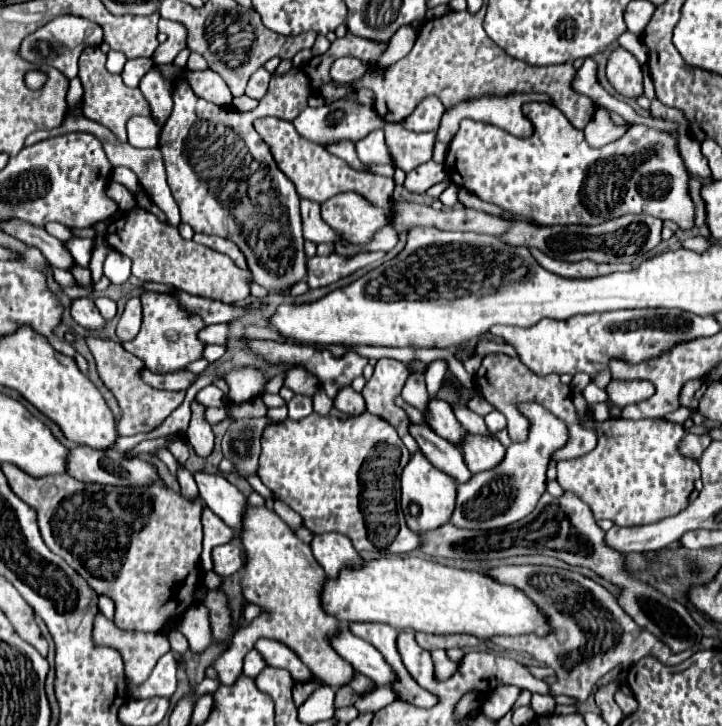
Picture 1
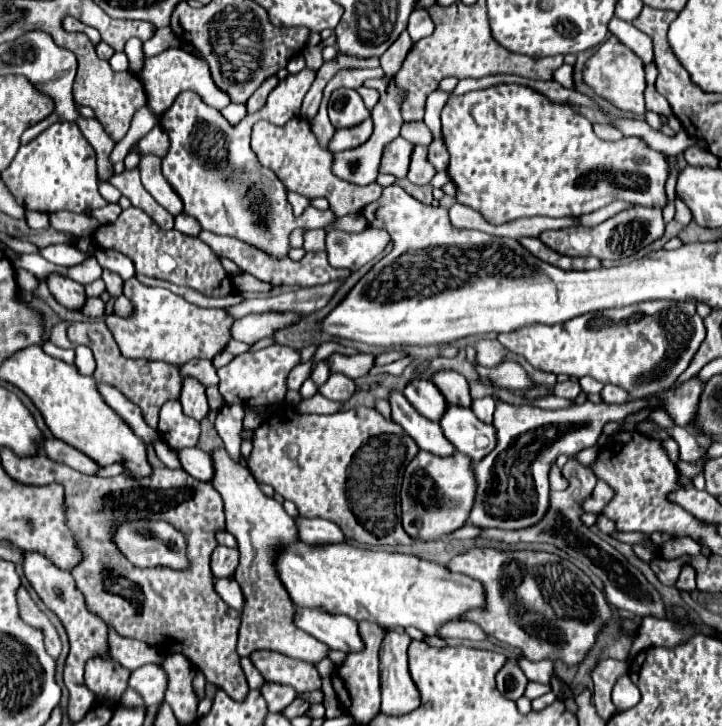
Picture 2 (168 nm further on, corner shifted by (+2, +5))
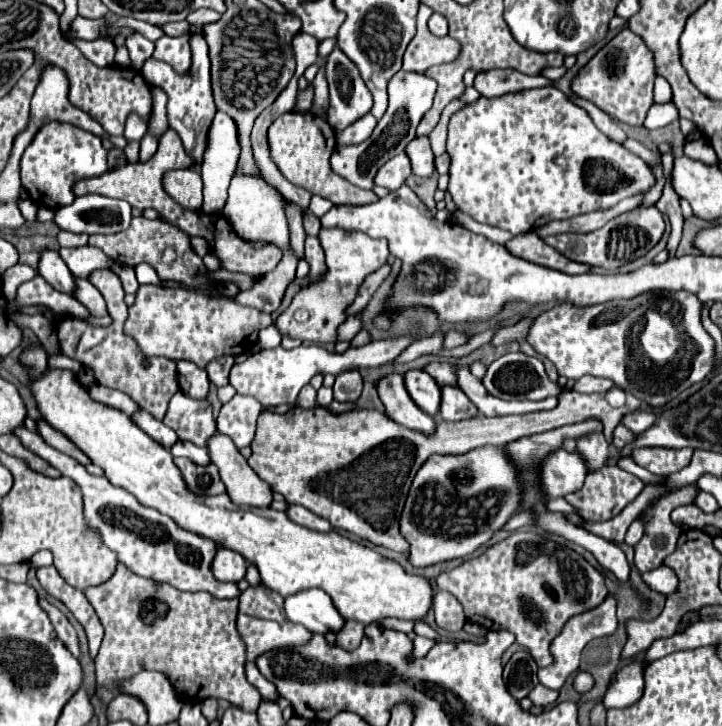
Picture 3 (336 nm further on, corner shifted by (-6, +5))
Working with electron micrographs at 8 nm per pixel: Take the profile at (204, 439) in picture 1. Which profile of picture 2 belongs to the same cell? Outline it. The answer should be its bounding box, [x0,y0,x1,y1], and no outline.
[179,378,209,420]

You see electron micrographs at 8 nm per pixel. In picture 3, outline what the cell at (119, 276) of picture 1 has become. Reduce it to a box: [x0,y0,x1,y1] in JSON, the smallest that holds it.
[135,264,161,284]

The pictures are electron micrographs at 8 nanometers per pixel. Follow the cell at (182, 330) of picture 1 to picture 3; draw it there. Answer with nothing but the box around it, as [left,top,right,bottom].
[125,284,273,368]

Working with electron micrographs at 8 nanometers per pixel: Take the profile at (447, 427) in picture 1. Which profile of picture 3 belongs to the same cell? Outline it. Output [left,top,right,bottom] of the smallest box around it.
[405,370,441,416]

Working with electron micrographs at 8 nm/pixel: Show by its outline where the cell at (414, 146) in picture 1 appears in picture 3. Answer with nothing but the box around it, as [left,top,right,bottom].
[375,152,411,190]

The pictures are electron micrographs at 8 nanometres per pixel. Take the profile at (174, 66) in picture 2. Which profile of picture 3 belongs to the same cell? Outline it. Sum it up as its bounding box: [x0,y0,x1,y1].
[155,36,191,74]

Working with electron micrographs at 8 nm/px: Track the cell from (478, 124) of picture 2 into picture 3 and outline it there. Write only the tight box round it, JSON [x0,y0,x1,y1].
[447,86,657,234]

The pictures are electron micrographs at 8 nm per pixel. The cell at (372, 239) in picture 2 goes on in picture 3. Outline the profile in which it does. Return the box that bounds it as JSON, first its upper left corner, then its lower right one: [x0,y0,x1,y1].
[273,228,389,344]

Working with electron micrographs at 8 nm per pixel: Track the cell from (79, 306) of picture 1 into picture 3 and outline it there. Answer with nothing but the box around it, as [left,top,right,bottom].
[39,250,77,294]

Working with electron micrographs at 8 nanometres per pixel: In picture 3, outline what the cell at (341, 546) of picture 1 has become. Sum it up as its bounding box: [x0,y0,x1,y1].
[287,506,333,532]

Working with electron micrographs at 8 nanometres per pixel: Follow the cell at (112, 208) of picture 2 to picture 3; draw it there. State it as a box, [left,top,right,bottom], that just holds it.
[55,194,131,234]

